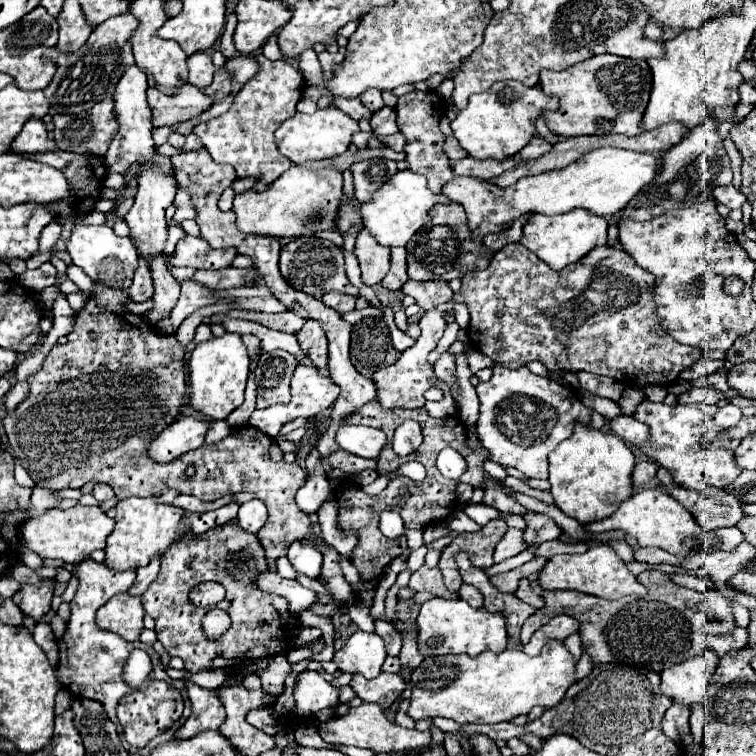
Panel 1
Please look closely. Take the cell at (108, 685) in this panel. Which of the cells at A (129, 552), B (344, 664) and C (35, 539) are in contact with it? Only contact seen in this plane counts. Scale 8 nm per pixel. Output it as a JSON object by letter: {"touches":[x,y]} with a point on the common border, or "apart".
{"A":{"touches":[116,569]},"B":"apart","C":{"touches":[80,561]}}

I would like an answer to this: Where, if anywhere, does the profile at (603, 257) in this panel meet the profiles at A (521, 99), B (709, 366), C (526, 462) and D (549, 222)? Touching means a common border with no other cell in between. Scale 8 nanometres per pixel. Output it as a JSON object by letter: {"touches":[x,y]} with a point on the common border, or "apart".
{"A":"apart","B":{"touches":[689,368]},"C":{"touches":[509,367]},"D":{"touches":[549,265]}}

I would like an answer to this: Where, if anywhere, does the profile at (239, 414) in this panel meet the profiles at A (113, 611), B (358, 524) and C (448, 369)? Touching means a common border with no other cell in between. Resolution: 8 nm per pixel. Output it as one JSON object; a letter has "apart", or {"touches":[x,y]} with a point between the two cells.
{"A":"apart","B":"apart","C":"apart"}

